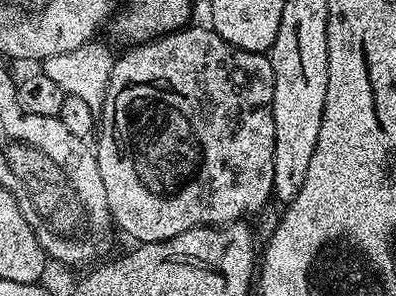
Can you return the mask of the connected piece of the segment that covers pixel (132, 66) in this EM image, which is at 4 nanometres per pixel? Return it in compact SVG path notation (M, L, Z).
M194 25L186 26L179 31L170 31L167 35L162 35L158 38L149 40L148 43L130 46L129 52L125 56L118 58L113 66L113 71L110 74L109 88L106 93L106 100L103 101L102 113L99 118L99 130L96 132L95 154L97 156L97 164L99 165L99 177L103 177L103 190L107 192L107 205L109 212L113 218L116 230L121 231L125 235L130 235L131 238L137 239L138 244L143 243L162 243L171 237L179 237L179 233L187 233L187 229L195 229L196 227L219 227L226 223L235 223L244 220L245 215L250 217L256 216L258 211L270 202L273 193L273 154L275 153L275 117L273 116L273 70L271 69L271 61L268 54L260 51L244 51L235 45L231 45L223 37L219 37L216 31L205 27L193 27Z

